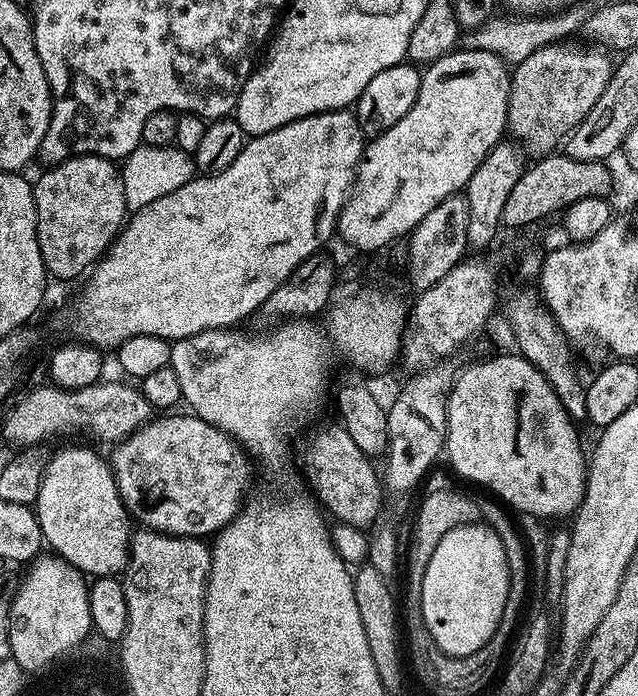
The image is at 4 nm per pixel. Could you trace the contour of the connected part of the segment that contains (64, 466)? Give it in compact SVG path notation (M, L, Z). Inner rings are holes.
M68 448L51 457L45 467L42 486L34 505L36 520L40 523L40 535L43 543L48 544L53 553L61 556L67 564L74 565L85 577L98 576L119 577L128 567L128 549L130 547L130 517L120 495L116 490L116 480L111 469L96 452L88 448Z

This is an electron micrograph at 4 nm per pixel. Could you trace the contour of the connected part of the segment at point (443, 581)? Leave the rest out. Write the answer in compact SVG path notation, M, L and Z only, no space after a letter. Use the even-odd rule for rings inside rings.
M484 522L459 525L438 542L422 578L422 618L425 619L430 636L445 657L469 656L488 645L498 630L502 610L506 610L508 577L506 550L495 527L487 528Z

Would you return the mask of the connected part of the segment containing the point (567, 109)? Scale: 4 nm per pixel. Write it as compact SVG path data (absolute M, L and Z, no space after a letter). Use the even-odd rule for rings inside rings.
M556 50L530 54L510 72L506 128L532 158L555 153L567 141L582 118L594 110L594 102L602 98L614 71L613 61L608 61L609 53L604 50L552 51Z

